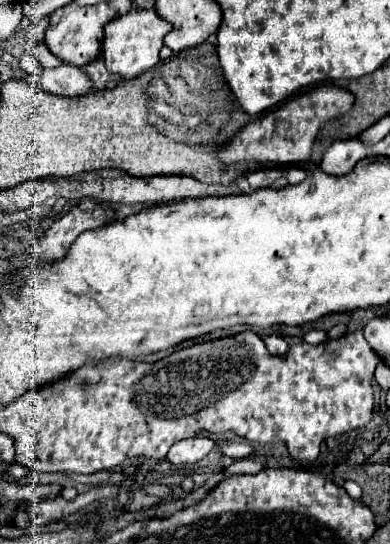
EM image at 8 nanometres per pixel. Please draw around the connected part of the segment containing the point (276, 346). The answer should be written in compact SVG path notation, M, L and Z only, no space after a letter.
M269 334L269 336L265 336L263 340L265 340L265 344L267 344L267 350L269 350L271 354L277 354L277 356L279 356L279 354L285 354L287 348L289 348L287 342L285 342L279 334Z

